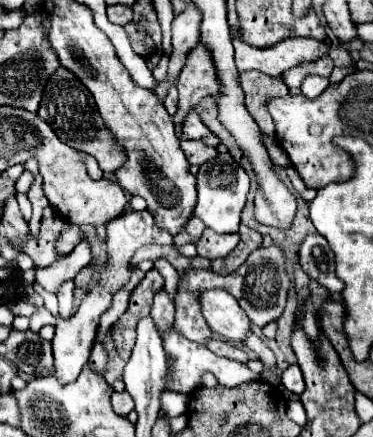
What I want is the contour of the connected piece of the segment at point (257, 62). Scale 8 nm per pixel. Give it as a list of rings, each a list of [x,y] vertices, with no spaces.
[[[284,38],[284,42],[278,42],[276,46],[264,50],[248,46],[242,40],[234,40],[234,48],[238,72],[258,70],[268,76],[278,76],[292,66],[328,56],[328,44],[316,42],[316,38]]]

